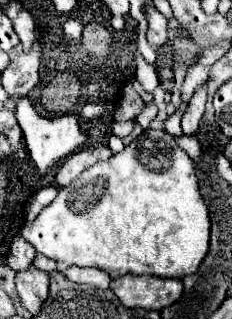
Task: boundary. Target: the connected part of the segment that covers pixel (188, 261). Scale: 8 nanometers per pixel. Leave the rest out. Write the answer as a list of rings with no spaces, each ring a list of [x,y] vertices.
[[[144,131],[138,139],[134,139],[130,145],[126,145],[120,153],[112,155],[108,161],[96,163],[94,167],[86,169],[78,179],[74,179],[68,187],[62,187],[56,195],[56,199],[44,207],[40,211],[40,215],[22,227],[22,235],[34,245],[34,249],[62,265],[76,265],[76,267],[96,267],[102,269],[106,273],[110,273],[112,279],[126,275],[126,273],[134,273],[134,275],[156,275],[156,277],[174,277],[180,279],[184,275],[196,273],[200,261],[204,259],[206,251],[208,251],[208,243],[210,243],[210,219],[208,219],[208,209],[206,203],[198,191],[198,179],[194,173],[194,163],[192,159],[176,145],[176,141],[172,139],[172,135],[168,135],[166,131]]]

